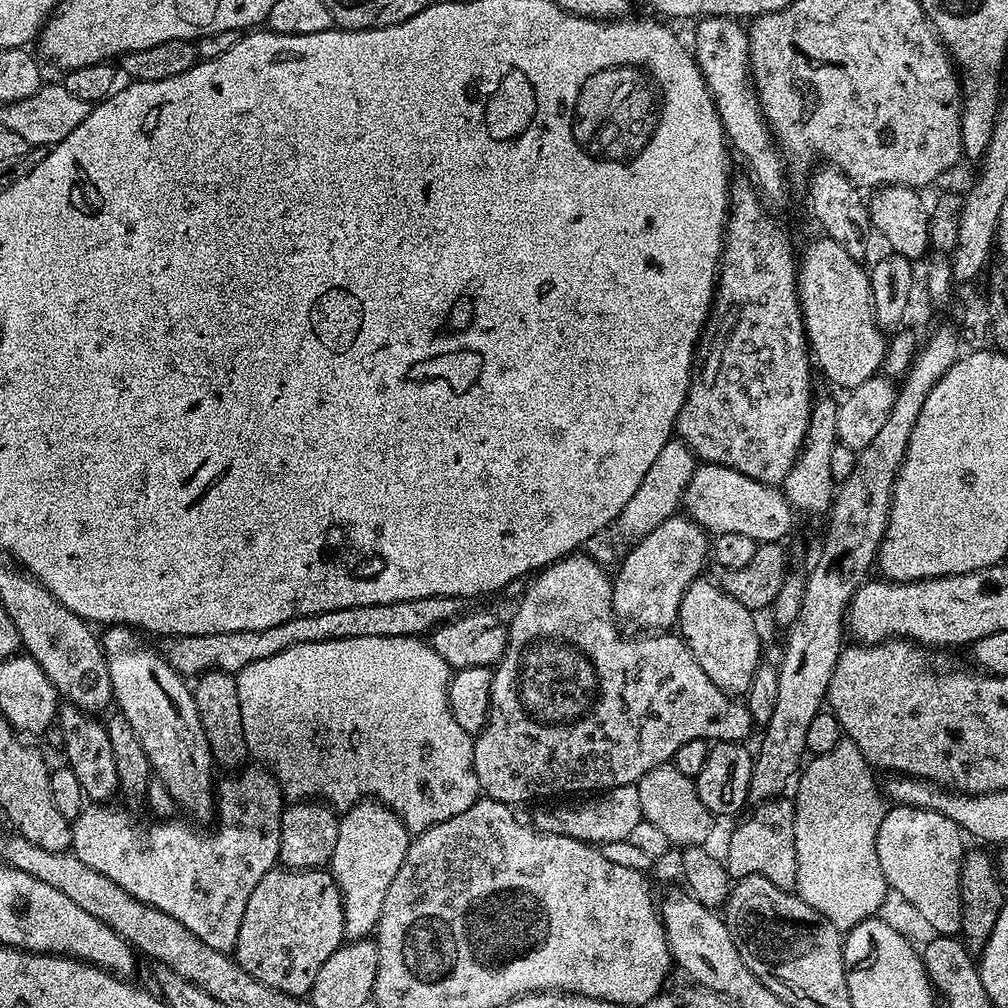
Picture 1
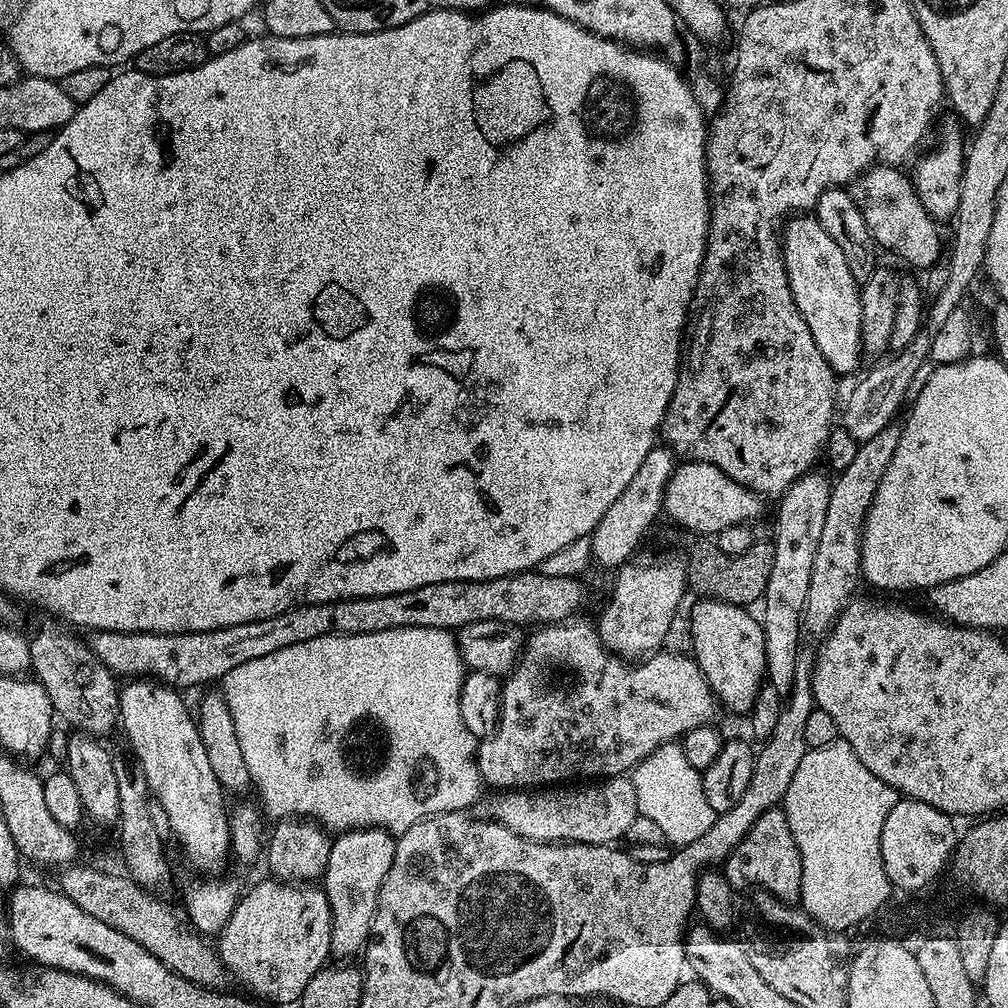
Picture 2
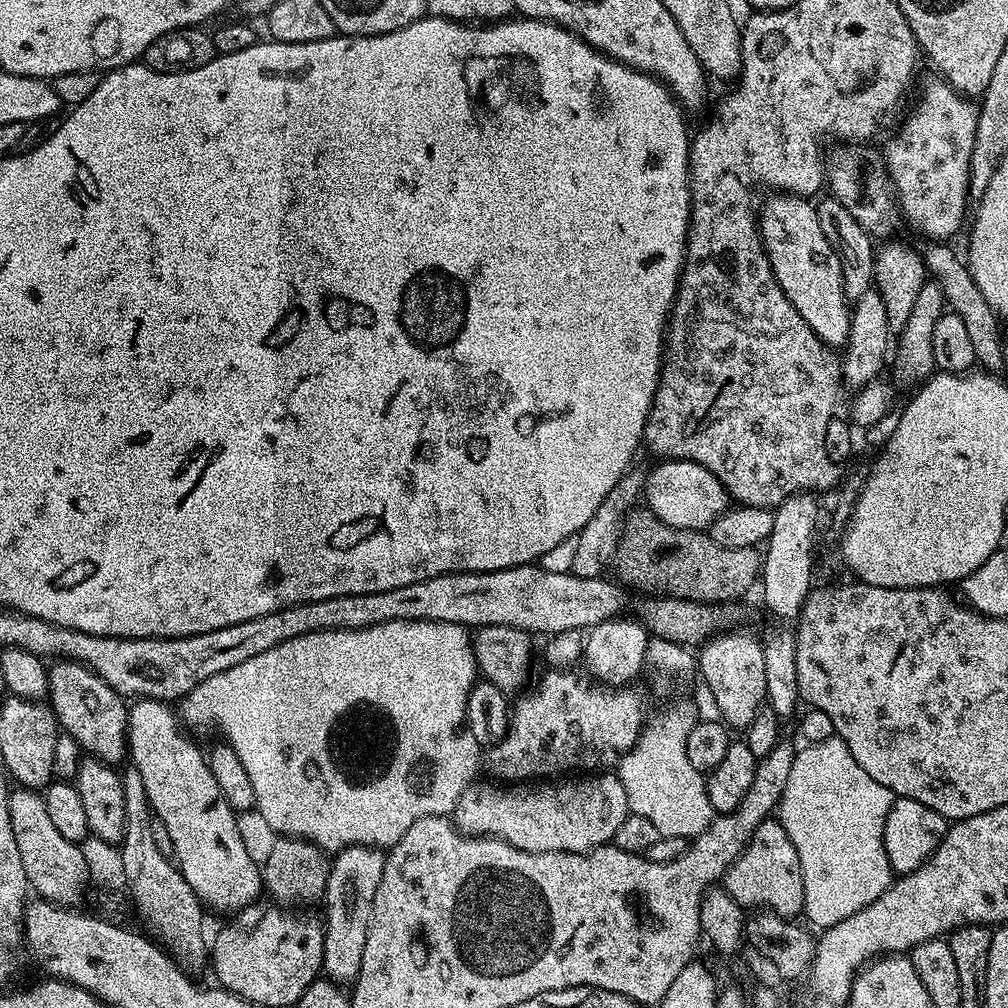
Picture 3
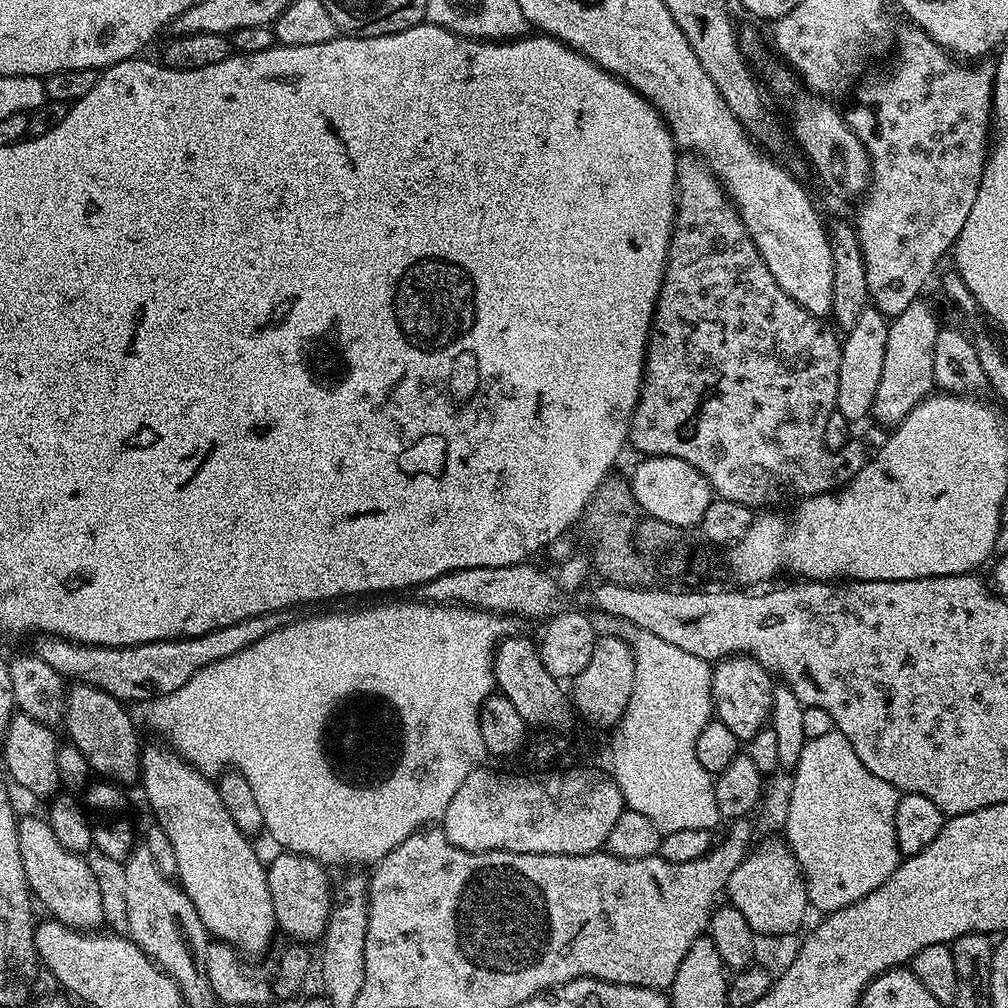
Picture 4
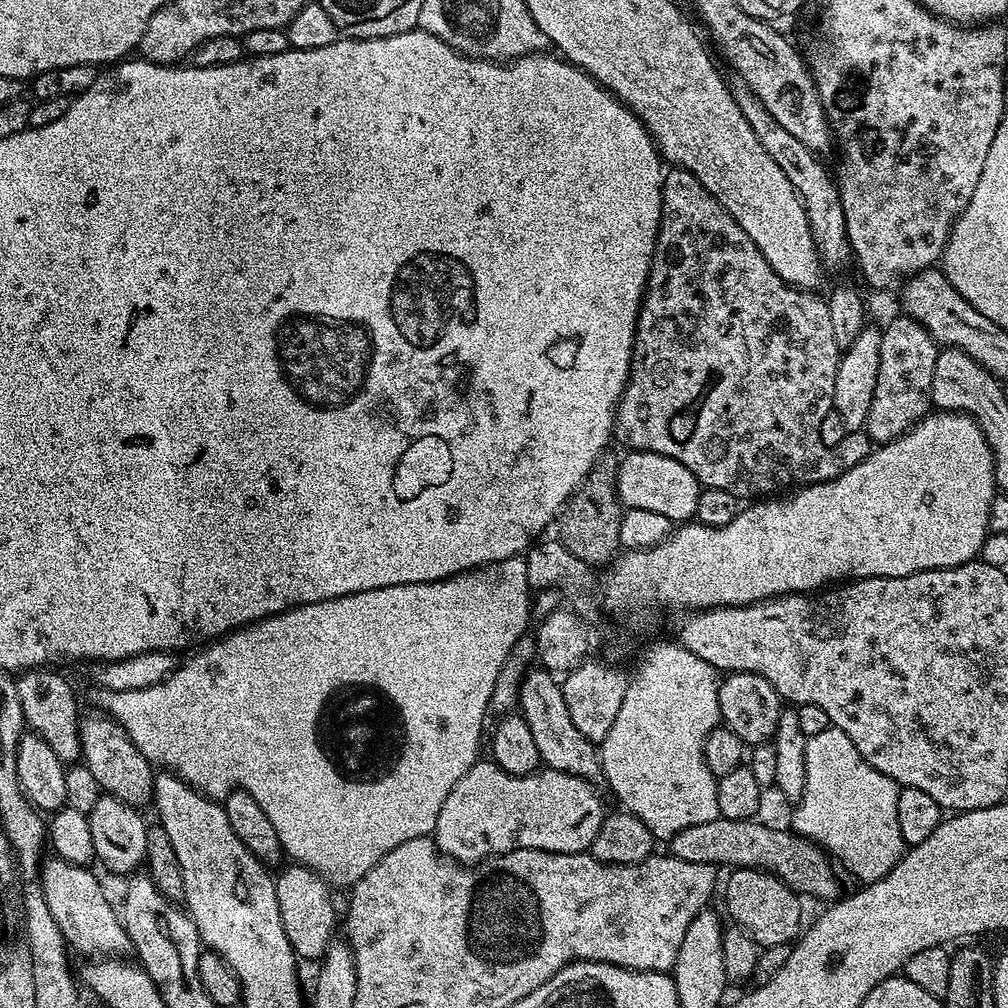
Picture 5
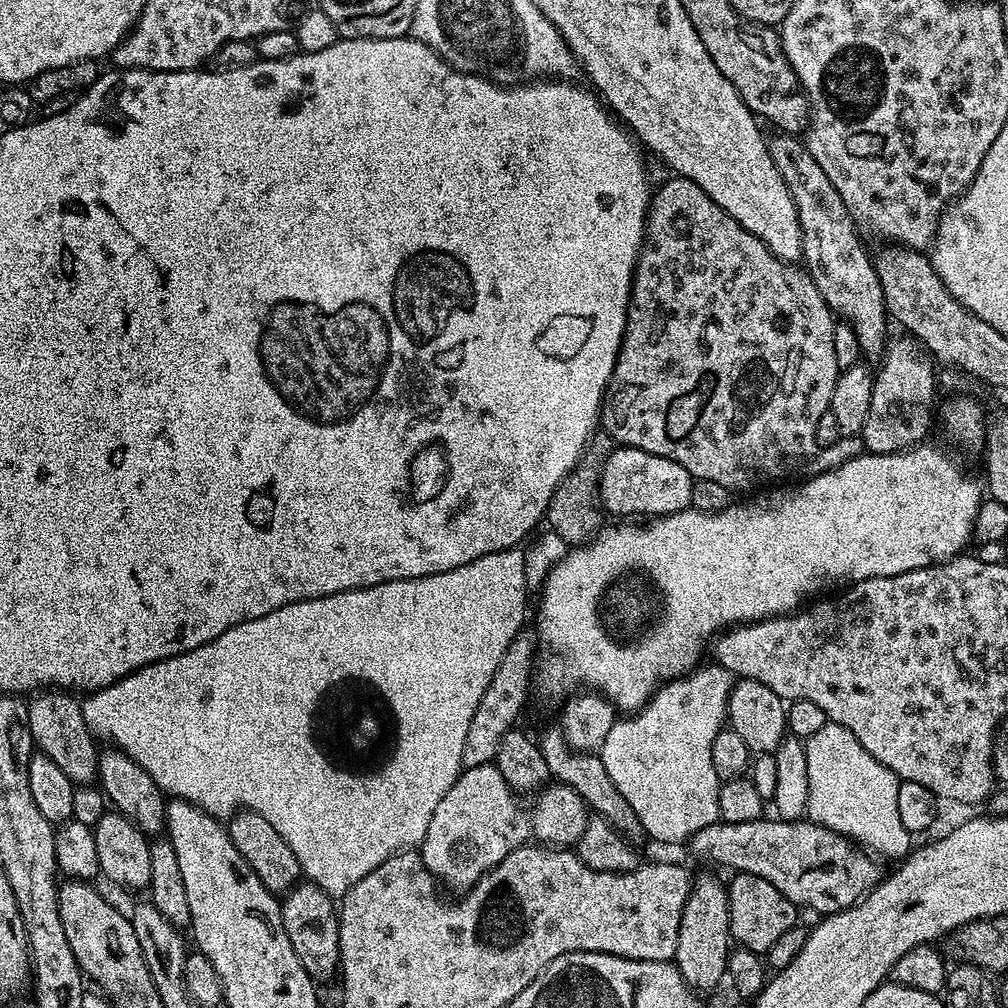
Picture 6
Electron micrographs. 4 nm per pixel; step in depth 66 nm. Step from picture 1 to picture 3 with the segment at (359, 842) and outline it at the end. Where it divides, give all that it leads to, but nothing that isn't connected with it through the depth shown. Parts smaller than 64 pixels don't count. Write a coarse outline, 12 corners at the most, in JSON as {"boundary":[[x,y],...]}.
{"boundary":[[351,844],[324,884],[323,975],[355,981],[385,853]]}

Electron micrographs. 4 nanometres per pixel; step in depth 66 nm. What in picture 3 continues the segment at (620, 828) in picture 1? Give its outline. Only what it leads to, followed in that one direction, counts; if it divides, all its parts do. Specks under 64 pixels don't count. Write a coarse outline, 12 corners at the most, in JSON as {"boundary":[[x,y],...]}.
{"boundary":[[616,774],[473,782],[465,836],[589,852],[630,814]]}

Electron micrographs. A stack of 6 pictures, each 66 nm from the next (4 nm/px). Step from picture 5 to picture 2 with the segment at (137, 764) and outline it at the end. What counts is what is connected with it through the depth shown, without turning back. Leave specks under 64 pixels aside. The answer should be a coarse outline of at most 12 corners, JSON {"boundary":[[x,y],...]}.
{"boundary":[[56,624],[28,642],[59,719],[88,734],[120,724],[117,677]]}

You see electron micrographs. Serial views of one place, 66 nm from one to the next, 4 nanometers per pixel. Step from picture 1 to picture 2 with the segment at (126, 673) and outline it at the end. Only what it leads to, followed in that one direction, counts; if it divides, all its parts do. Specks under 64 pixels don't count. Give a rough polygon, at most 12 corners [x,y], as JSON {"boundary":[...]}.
{"boundary":[[151,678],[120,724],[201,873],[230,860],[224,787],[193,709]]}

